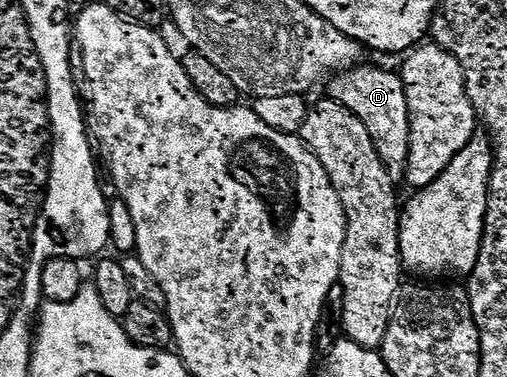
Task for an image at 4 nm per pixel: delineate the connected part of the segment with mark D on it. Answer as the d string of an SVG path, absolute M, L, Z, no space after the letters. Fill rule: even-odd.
M359 64L350 70L341 71L329 79L329 97L339 102L348 112L352 112L368 128L376 152L395 184L401 183L406 176L408 152L410 151L410 113L404 84L397 73L381 70L378 66Z

